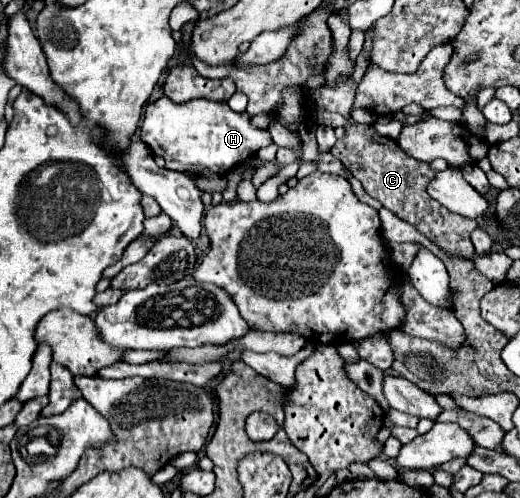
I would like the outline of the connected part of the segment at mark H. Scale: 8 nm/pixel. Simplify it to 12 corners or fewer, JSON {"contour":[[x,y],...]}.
{"contour":[[163,96],[141,140],[171,170],[227,174],[269,130],[225,102]]}

